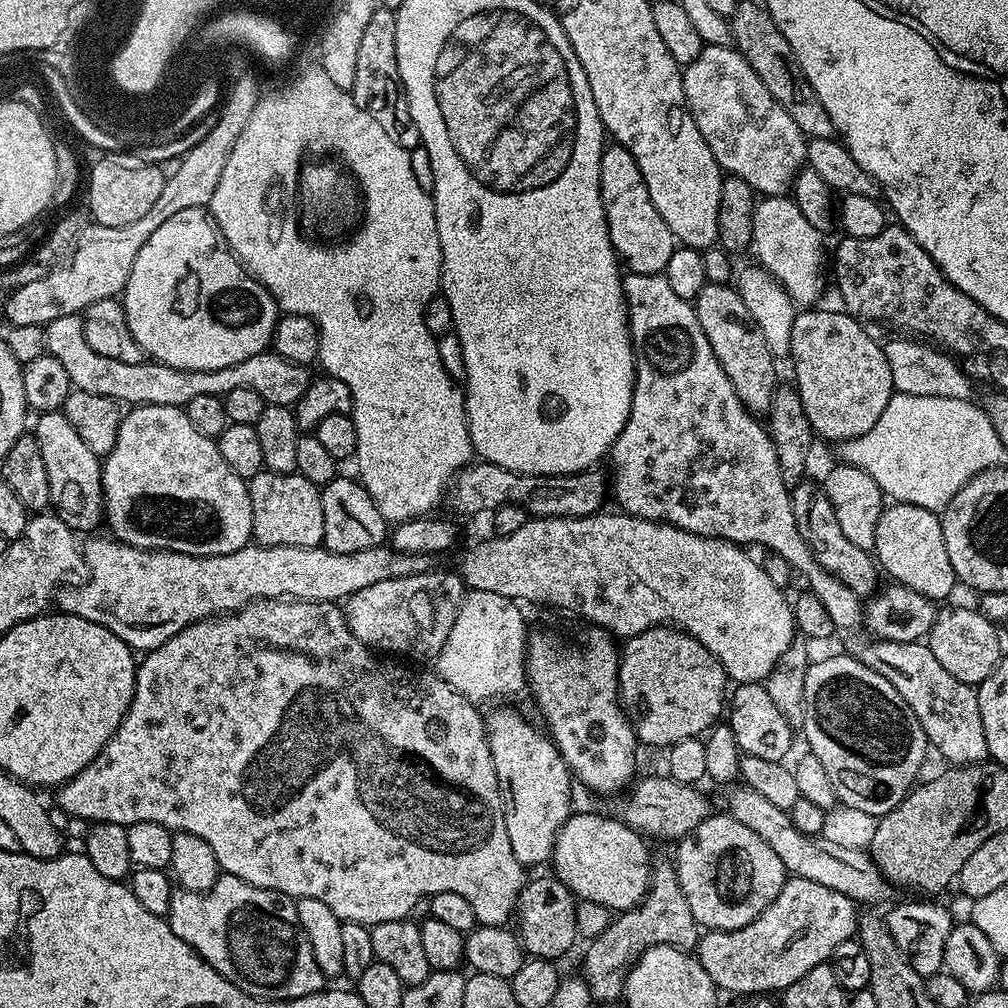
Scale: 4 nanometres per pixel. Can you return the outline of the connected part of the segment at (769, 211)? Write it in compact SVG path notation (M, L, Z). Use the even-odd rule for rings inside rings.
M767 196L763 197L756 205L754 214L754 234L752 235L751 247L756 252L757 263L770 275L775 277L781 285L788 284L792 290L790 297L797 305L810 306L816 301L824 288L824 240L823 233L810 222L806 221L802 212L791 197L788 196Z

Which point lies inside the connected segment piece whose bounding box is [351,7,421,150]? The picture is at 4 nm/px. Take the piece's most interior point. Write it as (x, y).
(378, 88)

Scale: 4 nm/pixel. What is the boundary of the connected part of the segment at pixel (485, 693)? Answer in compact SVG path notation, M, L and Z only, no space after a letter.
M470 590L463 598L442 650L435 653L436 675L475 704L522 692L527 681L524 658L527 656L528 629L519 608L504 595Z

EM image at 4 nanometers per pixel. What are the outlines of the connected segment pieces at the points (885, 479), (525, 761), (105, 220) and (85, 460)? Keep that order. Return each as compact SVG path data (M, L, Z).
M896 392L886 402L886 410L882 410L882 418L853 440L845 440L839 445L839 459L858 470L866 470L874 482L883 490L885 497L902 504L922 506L926 510L939 513L974 478L979 472L991 468L999 468L1005 463L1006 450L1002 446L1002 438L998 438L998 430L994 430L994 422L990 422L987 412L979 403L958 398L922 398L914 394Z
M496 708L487 713L486 727L494 770L507 804L504 817L514 856L525 866L547 865L555 850L556 836L573 811L574 777L568 763L543 731L540 733L522 713L512 708Z
M124 150L115 154L104 154L88 176L88 208L91 219L102 226L126 226L143 218L154 206L166 179L165 169L143 160L140 156L127 156Z
M63 411L41 412L35 419L34 435L38 450L42 450L42 462L46 462L46 478L50 478L51 511L77 534L88 532L99 524L101 527L104 520L101 457L96 456L94 450L82 442L82 438L78 438Z

